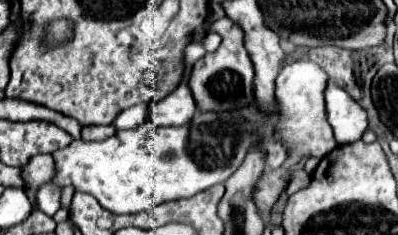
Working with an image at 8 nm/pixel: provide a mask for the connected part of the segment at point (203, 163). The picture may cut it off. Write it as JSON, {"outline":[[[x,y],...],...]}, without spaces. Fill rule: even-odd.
{"outline":[[[255,107],[227,113],[197,111],[183,127],[155,127],[145,123],[133,131],[117,131],[101,143],[77,139],[69,147],[53,151],[55,173],[51,183],[57,187],[73,185],[75,191],[93,195],[111,213],[145,211],[159,203],[191,197],[211,185],[225,183],[241,165],[257,133],[265,139],[265,167],[281,167],[285,149],[273,141],[275,119],[275,111],[263,115]]]}

